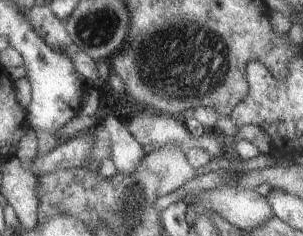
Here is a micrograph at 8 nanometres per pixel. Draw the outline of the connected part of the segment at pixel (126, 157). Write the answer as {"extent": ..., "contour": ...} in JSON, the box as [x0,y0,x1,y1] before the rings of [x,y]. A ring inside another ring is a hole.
{"extent":[98,116,148,176],"contour":[[[107,116],[98,124],[98,129],[109,134],[111,142],[111,160],[113,160],[119,173],[123,176],[133,174],[133,170],[143,162],[147,156],[148,149],[135,140],[115,116]]]}

